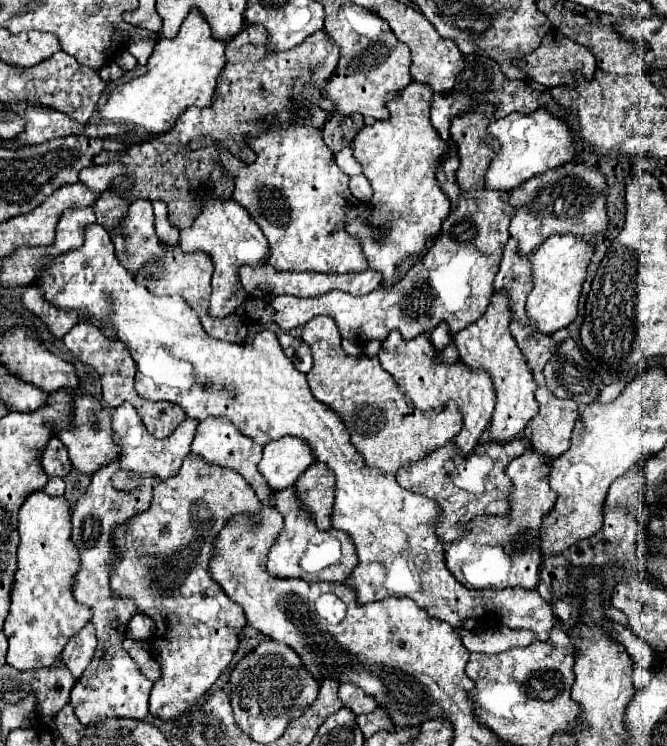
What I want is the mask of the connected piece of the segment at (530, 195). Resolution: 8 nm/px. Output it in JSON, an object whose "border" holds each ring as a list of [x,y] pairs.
{"border":[[[562,164],[558,168],[546,170],[508,192],[510,206],[516,214],[510,220],[510,238],[518,242],[518,254],[528,256],[530,250],[540,246],[546,238],[554,234],[572,234],[584,236],[586,226],[588,234],[602,232],[608,224],[606,216],[606,180],[596,168],[588,168],[584,164]]]}

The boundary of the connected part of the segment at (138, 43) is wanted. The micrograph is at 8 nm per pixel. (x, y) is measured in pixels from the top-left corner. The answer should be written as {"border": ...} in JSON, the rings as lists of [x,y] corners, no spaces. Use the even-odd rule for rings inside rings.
{"border":[[[140,38],[140,40],[134,40],[128,44],[128,52],[138,60],[138,64],[146,64],[148,58],[152,56],[154,52],[154,46],[156,46],[156,40],[154,38]]]}

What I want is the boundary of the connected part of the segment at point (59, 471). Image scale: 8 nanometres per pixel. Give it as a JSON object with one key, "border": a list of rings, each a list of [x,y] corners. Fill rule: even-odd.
{"border":[[[52,436],[46,444],[46,448],[42,450],[40,464],[48,476],[62,476],[64,478],[70,472],[70,460],[66,454],[66,448],[62,448],[62,442],[56,436]]]}

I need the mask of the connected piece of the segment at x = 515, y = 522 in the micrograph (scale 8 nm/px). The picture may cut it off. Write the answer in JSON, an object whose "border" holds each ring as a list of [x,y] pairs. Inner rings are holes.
{"border":[[[526,450],[520,458],[514,458],[506,476],[512,482],[510,488],[510,512],[506,516],[476,516],[466,524],[462,538],[446,546],[446,566],[452,576],[468,588],[524,588],[534,590],[540,580],[542,548],[540,528],[544,514],[556,502],[556,492],[548,486],[546,474],[550,472],[550,460],[538,458],[532,450]]]}

